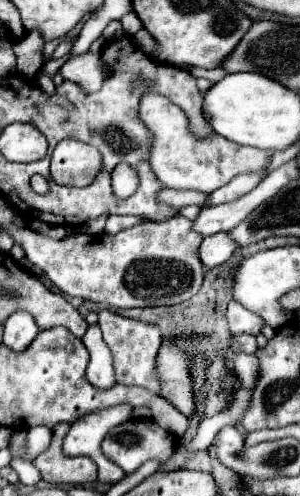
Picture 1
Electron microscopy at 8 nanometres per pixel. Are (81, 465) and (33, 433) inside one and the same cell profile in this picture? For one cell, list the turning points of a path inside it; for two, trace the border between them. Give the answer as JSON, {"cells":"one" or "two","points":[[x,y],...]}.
{"cells":"two","points":[[33,461],[40,454],[42,454],[42,452],[45,452],[49,448],[52,442],[53,431]]}

